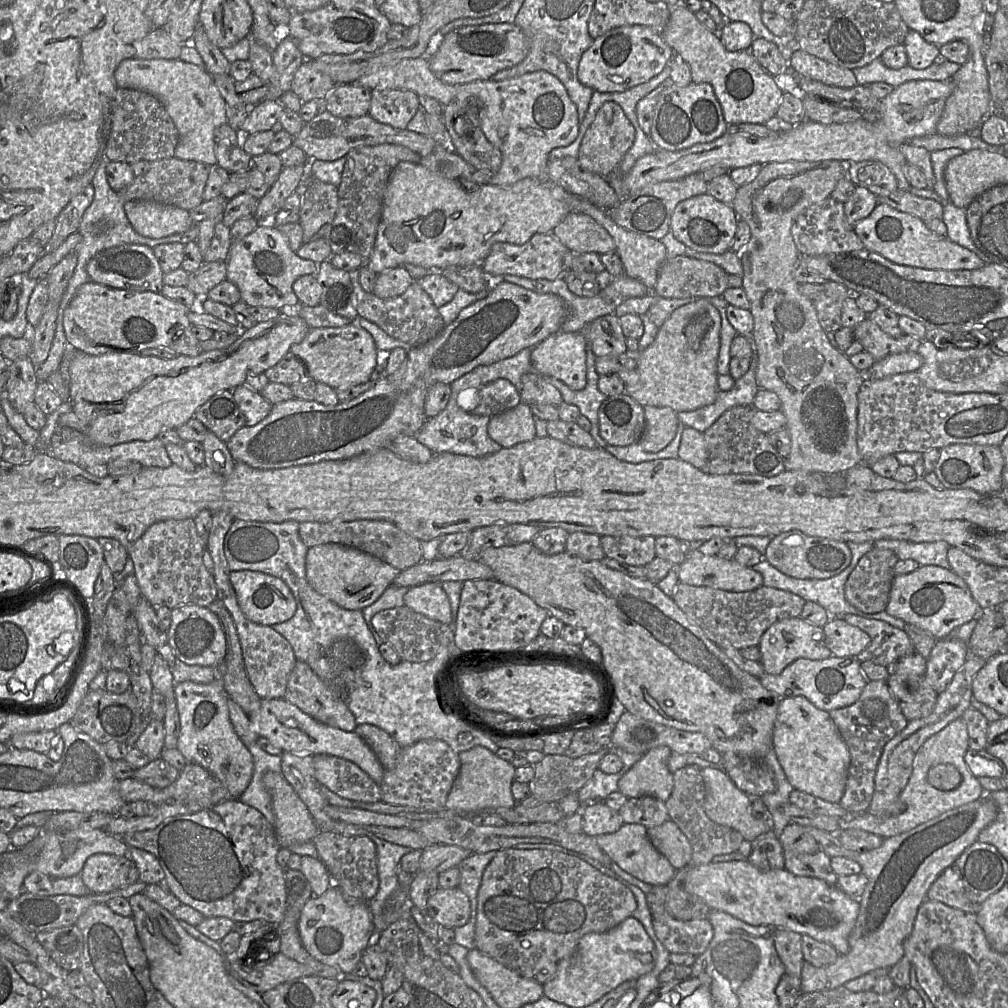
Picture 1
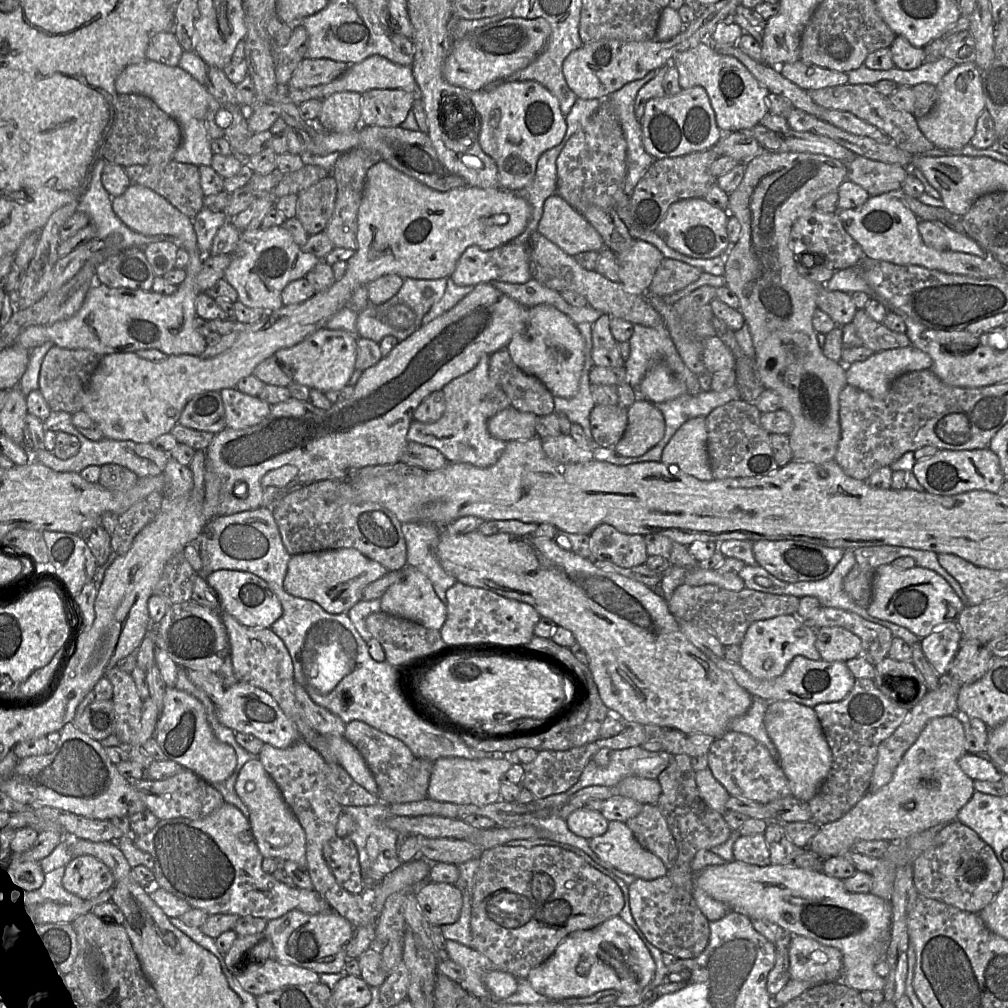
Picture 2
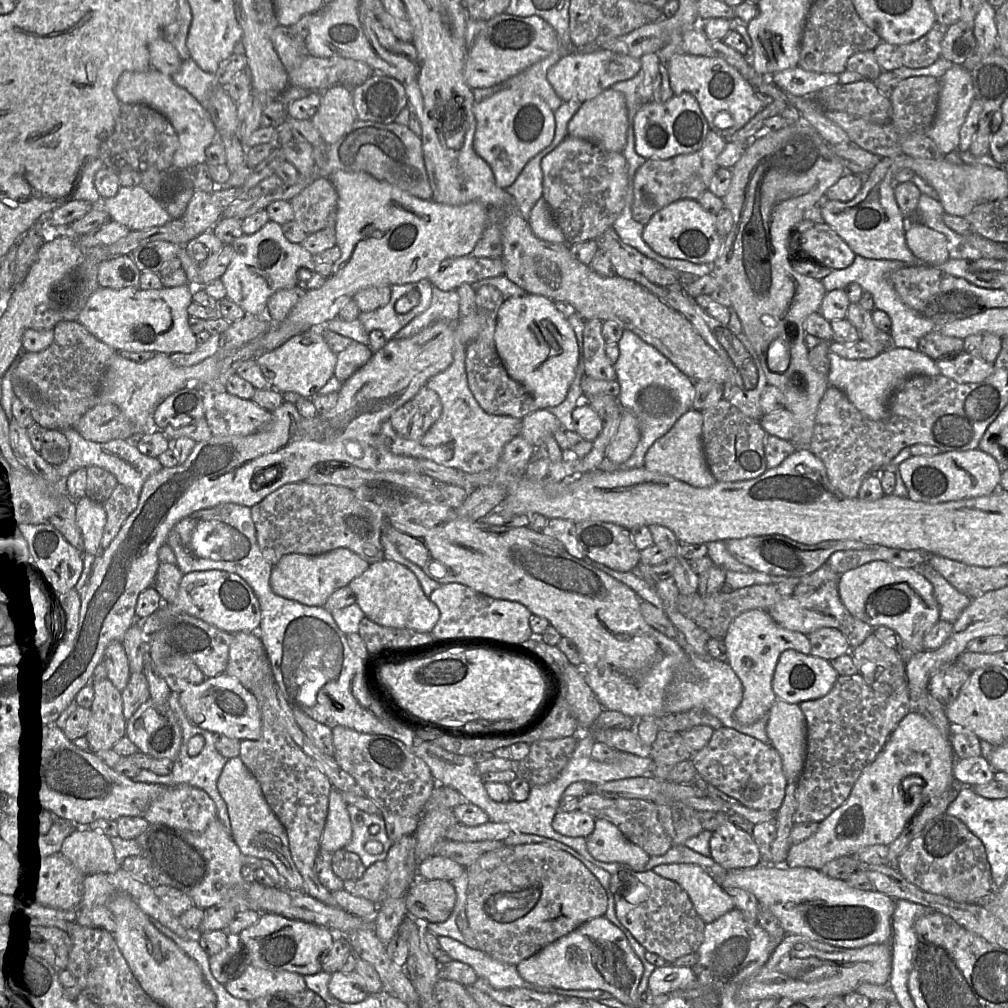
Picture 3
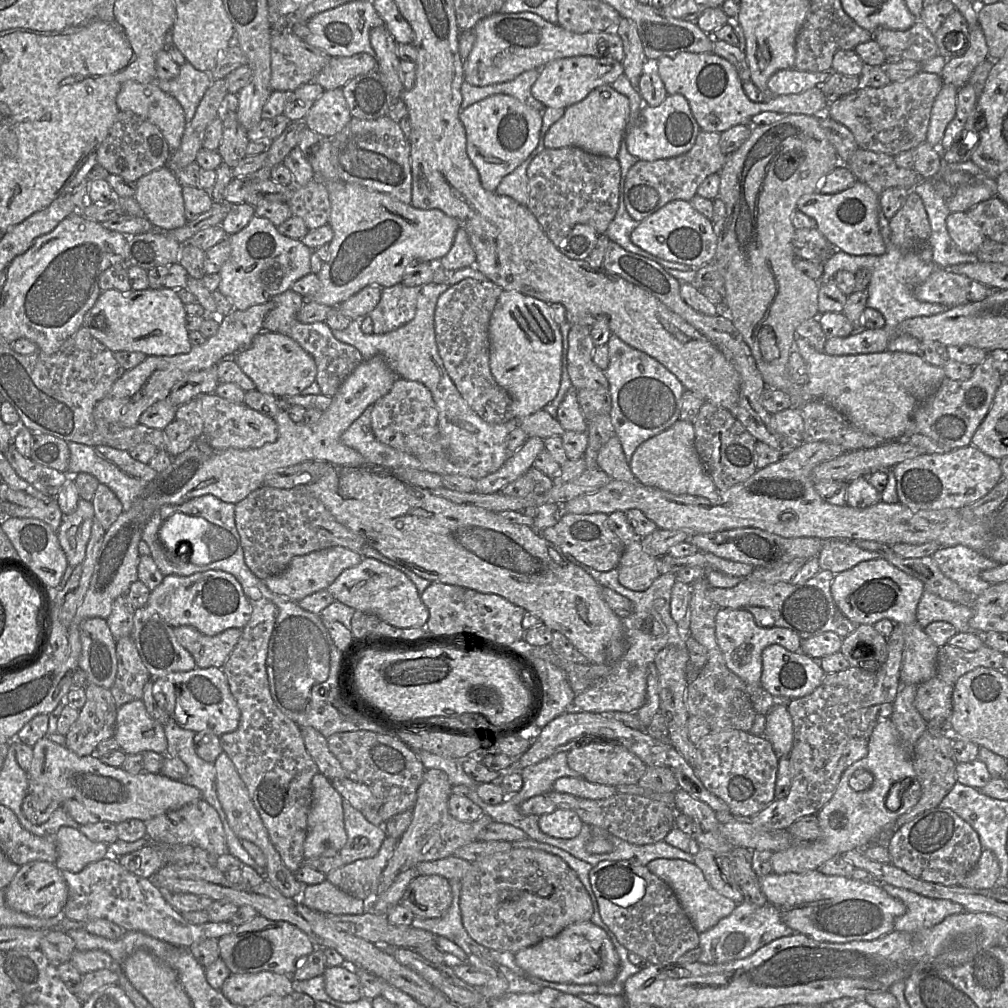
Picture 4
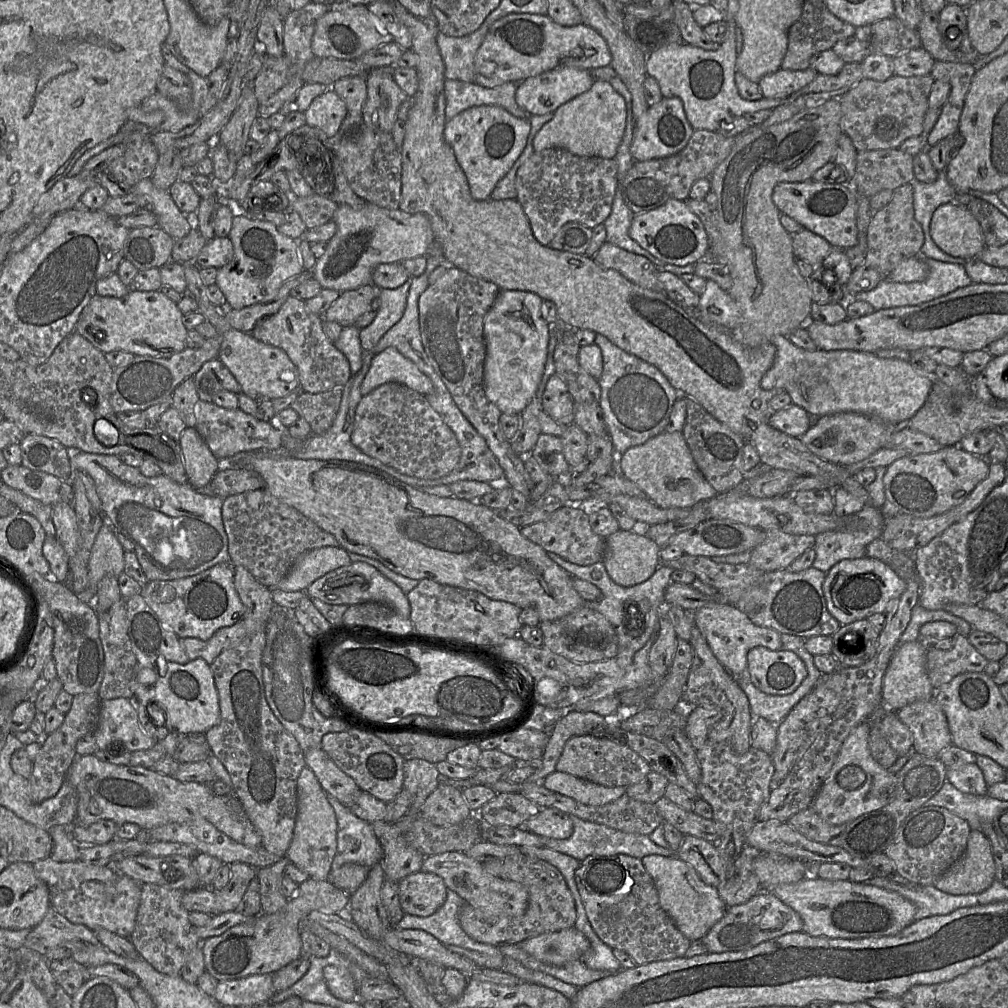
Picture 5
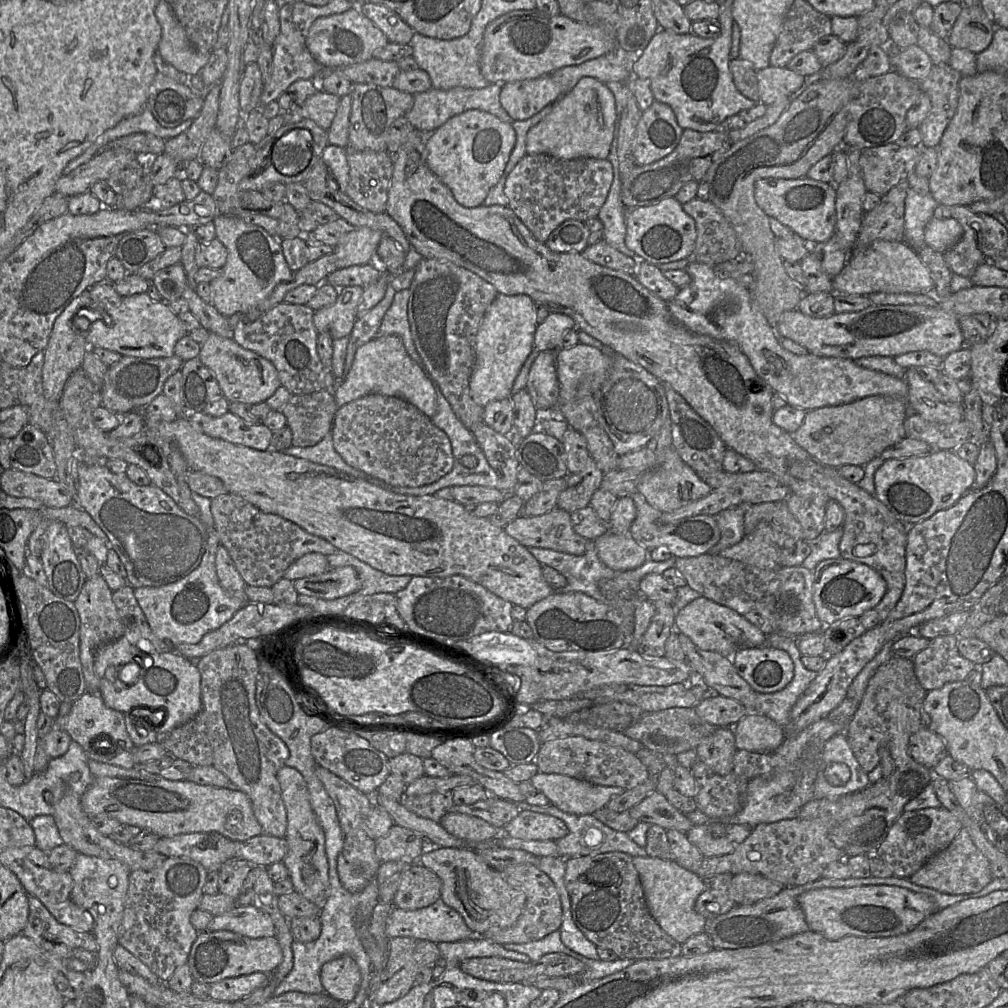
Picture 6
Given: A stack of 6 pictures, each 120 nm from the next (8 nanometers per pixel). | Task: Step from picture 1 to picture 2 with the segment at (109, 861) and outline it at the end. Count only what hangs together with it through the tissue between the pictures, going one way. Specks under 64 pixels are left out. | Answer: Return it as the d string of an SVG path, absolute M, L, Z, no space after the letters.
M90 855L72 858L65 866L63 887L82 900L90 900L110 890L115 883L111 870Z

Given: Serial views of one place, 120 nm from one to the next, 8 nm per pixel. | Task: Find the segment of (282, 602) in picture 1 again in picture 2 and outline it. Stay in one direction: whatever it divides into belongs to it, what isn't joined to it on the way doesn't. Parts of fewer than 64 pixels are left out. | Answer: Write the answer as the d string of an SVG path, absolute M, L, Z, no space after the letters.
M216 570L205 577L215 591L221 612L228 613L241 624L254 628L270 628L282 613L282 605L268 584L255 574L239 570Z

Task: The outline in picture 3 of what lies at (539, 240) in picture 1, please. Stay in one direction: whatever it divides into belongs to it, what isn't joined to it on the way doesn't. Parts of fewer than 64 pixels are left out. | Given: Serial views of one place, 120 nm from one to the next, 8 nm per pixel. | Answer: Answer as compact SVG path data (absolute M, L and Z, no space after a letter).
M471 255L445 259L428 279L444 291L456 291L462 284L471 284L491 277L503 276L501 258L474 257Z

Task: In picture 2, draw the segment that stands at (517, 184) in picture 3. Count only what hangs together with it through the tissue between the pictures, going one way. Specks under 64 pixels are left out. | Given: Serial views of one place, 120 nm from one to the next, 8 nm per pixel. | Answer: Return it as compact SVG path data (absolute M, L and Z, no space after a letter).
M566 142L552 147L541 154L537 161L533 180L519 191L512 191L525 198L531 208L531 216L526 229L530 233L537 232L537 224L543 213L544 201L556 193L557 171L556 161Z

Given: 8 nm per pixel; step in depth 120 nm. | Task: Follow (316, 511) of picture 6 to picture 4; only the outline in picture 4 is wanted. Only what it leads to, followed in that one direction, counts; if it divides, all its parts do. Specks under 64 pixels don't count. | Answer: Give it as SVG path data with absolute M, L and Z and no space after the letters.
M364 464L364 465L359 465L359 466L332 466L330 467L329 471L321 477L319 480L307 484L305 486L298 486L298 487L304 487L309 494L317 498L326 508L327 510L334 516L334 518L341 523L342 525L346 526L348 529L350 529L353 533L357 534L360 536L365 545L372 547L376 549L379 553L381 553L383 556L387 557L388 559L391 559L392 561L395 561L408 569L410 569L412 572L420 576L421 578L424 578L426 580L429 580L431 582L440 582L444 584L450 584L450 585L456 585L456 586L461 586L467 589L471 589L480 593L484 594L495 594L498 596L503 597L504 599L508 600L512 604L515 604L517 606L522 607L526 612L529 612L536 617L540 618L542 623L547 626L552 632L557 631L564 635L579 651L582 655L585 656L587 659L587 662L590 664L595 664L595 665L605 665L610 668L612 668L617 662L620 661L620 659L623 657L626 649L626 640L625 640L625 628L623 625L623 620L607 605L607 603L603 600L601 596L601 591L602 591L602 586L588 573L586 573L584 570L582 570L580 567L574 565L570 561L566 559L566 556L564 553L561 552L561 550L555 546L554 544L550 543L549 541L545 540L541 535L533 528L530 526L525 526L525 525L518 525L518 524L513 524L511 522L506 521L502 517L500 517L497 512L492 512L489 510L482 509L480 507L476 507L473 505L461 505L461 504L456 504L453 503L443 497L436 496L430 493L429 489L422 489L417 486L414 486L410 484L409 482L401 479L397 474L393 472L393 469L387 468L385 466L380 466L377 464Z

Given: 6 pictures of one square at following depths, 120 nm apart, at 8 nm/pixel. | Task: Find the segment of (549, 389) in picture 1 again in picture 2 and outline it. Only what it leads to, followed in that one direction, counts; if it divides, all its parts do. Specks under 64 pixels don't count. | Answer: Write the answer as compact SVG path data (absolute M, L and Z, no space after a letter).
M504 348L488 355L489 378L504 391L509 406L536 416L554 413L554 396L535 376L522 371Z

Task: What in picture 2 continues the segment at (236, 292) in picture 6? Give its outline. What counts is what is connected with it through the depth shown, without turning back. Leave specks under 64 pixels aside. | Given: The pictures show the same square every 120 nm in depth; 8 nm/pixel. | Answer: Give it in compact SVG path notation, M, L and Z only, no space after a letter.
M283 227L241 232L231 257L223 279L236 290L238 302L264 312L283 307L281 293L285 286L294 280L305 278L320 261L314 255L303 252Z

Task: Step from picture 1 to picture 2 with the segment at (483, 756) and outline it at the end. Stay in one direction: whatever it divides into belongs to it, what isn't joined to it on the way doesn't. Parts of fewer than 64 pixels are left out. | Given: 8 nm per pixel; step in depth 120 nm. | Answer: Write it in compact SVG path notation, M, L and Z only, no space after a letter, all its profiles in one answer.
M458 757L440 758L434 762L428 787L428 798L454 804L492 804L500 800L500 785L510 769L506 759L469 760Z

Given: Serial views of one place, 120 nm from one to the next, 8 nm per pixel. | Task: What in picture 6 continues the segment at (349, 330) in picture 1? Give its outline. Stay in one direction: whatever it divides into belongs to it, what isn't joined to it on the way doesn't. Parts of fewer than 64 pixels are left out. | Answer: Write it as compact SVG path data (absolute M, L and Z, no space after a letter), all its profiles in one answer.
M210 333L208 339L201 345L198 358L215 375L222 396L229 402L262 403L281 386L274 365L255 352L241 347L234 339Z

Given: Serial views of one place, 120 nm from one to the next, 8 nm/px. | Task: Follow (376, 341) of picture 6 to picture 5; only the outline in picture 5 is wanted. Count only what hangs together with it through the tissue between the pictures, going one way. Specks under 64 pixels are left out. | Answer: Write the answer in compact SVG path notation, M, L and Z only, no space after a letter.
M388 347L372 356L370 367L360 386L360 393L366 396L386 383L404 385L424 396L432 392L430 379L394 347Z

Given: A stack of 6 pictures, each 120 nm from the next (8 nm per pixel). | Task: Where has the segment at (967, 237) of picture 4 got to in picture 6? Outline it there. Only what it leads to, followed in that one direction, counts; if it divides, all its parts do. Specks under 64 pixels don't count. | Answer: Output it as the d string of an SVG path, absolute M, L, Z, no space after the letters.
M932 217L925 227L924 240L926 246L943 254L961 239L963 228L952 218Z

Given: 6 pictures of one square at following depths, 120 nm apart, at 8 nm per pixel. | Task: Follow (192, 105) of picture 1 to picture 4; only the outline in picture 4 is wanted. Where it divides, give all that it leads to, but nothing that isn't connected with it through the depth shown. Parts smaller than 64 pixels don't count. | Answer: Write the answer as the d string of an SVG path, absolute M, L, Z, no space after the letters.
M126 82L121 87L116 104L119 111L132 112L159 128L168 143L170 154L176 151L186 128L180 103L156 84Z

